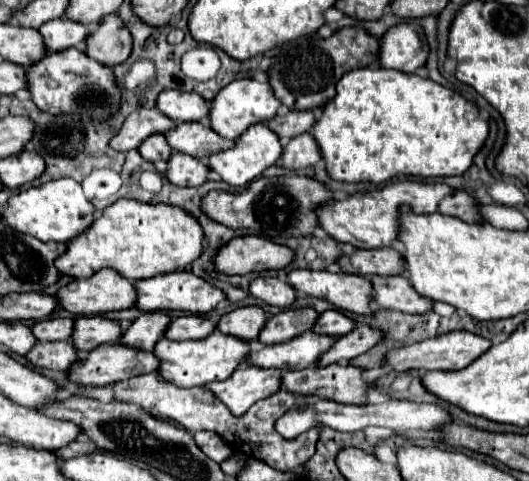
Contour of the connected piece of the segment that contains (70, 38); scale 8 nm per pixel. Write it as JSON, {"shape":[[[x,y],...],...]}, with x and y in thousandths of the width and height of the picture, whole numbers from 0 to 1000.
{"shape":[[[98,40],[95,48],[83,48],[72,69],[79,73],[91,106],[121,106],[159,89],[170,64],[155,48],[140,48],[132,40]]]}

